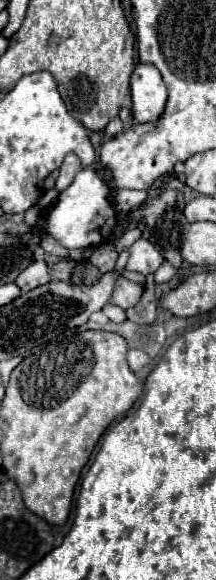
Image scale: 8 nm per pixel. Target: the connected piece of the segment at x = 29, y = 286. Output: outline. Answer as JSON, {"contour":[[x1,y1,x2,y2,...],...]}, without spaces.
{"contour":[[38,259,30,267,26,267,22,271,22,275,18,275,18,279,16,279,16,285,22,289,22,293,28,293,46,283,50,283,50,269,42,259]]}

